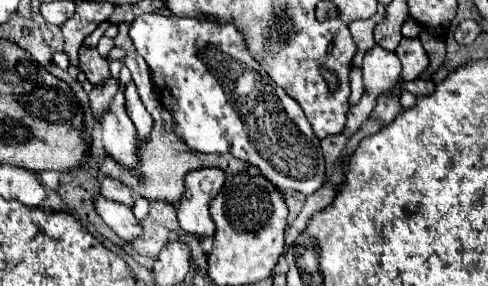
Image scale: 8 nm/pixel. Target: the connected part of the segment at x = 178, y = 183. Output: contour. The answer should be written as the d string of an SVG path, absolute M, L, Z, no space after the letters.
M148 87L148 91L138 91L138 93L140 95L152 95L152 111L148 111L148 113L154 117L154 127L152 127L148 141L138 139L138 143L140 143L140 173L144 175L144 183L136 183L136 179L132 179L132 175L128 175L128 171L124 171L124 167L120 167L120 163L112 163L112 159L108 159L108 155L104 155L104 159L98 165L98 169L102 169L100 171L102 175L108 175L108 177L122 181L124 185L128 185L138 195L142 195L150 201L178 203L178 199L184 193L184 175L188 171L202 169L202 167L220 167L226 173L242 173L246 169L246 165L240 159L234 159L232 155L206 155L200 151L192 151L182 139L176 137L172 117L162 107L162 103L156 99L154 87Z

